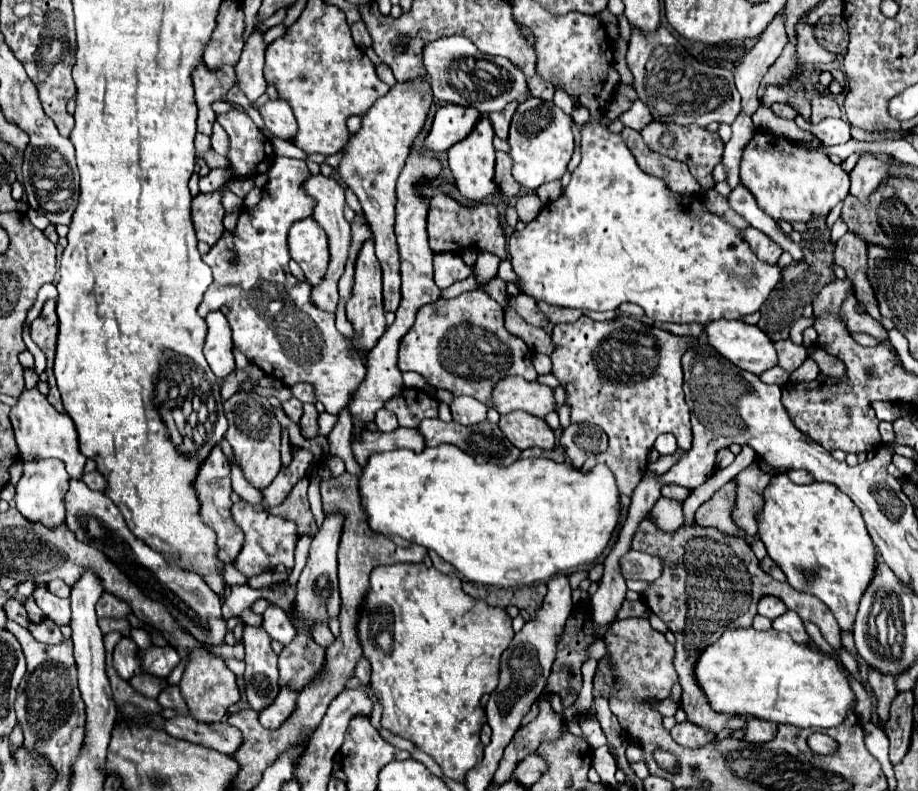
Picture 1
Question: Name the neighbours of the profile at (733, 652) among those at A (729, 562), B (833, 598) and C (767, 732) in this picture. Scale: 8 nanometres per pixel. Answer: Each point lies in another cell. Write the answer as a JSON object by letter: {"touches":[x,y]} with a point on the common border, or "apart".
{"A":{"touches":[695,663]},"B":"apart","C":{"touches":[762,719]}}

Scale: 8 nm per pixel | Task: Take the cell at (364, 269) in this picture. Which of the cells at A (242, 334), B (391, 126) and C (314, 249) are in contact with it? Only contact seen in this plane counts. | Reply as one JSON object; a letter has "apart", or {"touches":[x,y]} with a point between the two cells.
{"A":{"touches":[353,347]},"B":{"touches":[382,273]},"C":"apart"}

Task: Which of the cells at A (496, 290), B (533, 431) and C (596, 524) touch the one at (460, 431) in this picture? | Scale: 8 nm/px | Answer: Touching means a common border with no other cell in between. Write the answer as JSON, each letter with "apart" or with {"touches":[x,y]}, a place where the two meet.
{"A":"apart","B":{"touches":[507,438]},"C":{"touches":[471,455]}}

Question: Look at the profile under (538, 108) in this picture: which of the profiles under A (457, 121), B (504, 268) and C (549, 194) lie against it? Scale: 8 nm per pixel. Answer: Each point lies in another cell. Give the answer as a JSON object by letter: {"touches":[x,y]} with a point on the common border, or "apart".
{"A":"apart","B":"apart","C":{"touches":[546,182]}}

